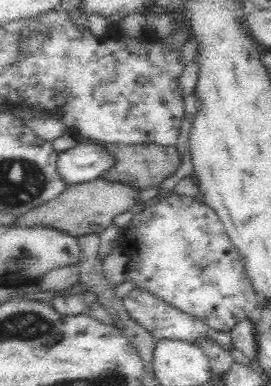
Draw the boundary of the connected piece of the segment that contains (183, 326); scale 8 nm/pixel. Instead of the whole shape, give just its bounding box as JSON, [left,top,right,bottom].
[122,288,235,352]

